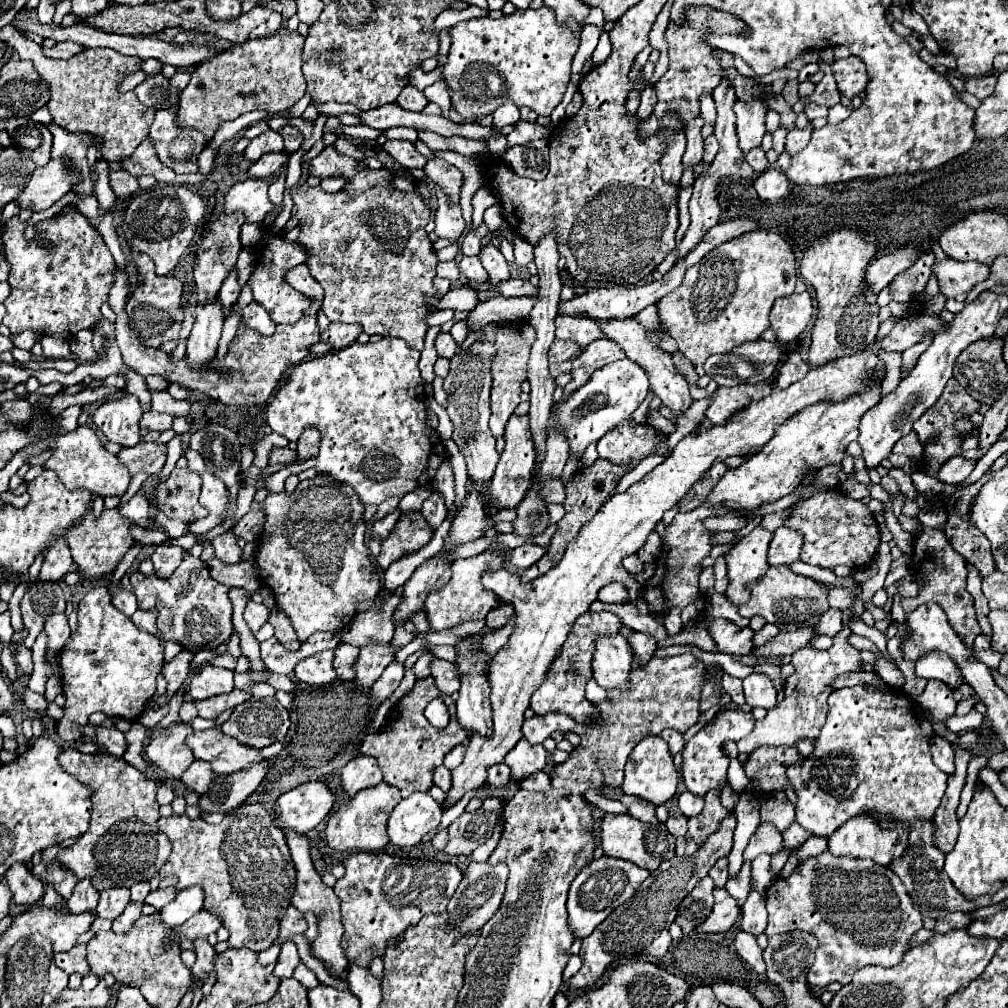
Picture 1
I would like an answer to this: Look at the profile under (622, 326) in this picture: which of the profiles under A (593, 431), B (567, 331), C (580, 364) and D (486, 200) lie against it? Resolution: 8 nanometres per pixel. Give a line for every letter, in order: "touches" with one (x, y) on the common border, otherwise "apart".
A: touches (640, 367)
B: touches (600, 327)
C: touches (616, 343)
D: apart

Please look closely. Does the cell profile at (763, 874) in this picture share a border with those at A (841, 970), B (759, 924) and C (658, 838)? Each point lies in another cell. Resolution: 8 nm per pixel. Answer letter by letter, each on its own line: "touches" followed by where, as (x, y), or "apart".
A: touches (770, 885)
B: touches (758, 891)
C: apart

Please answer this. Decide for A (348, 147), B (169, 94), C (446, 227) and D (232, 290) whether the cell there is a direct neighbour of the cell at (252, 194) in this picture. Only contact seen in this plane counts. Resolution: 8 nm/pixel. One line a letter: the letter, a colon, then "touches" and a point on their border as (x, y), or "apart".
A: apart
B: apart
C: apart
D: apart

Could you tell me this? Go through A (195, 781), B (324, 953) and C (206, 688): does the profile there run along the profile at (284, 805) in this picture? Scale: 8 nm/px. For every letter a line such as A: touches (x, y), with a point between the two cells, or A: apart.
A: apart
B: touches (296, 832)
C: apart

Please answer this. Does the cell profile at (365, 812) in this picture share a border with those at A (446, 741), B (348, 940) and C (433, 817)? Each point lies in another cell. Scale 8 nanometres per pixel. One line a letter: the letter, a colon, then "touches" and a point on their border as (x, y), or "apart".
A: touches (395, 786)
B: touches (364, 850)
C: touches (388, 820)

